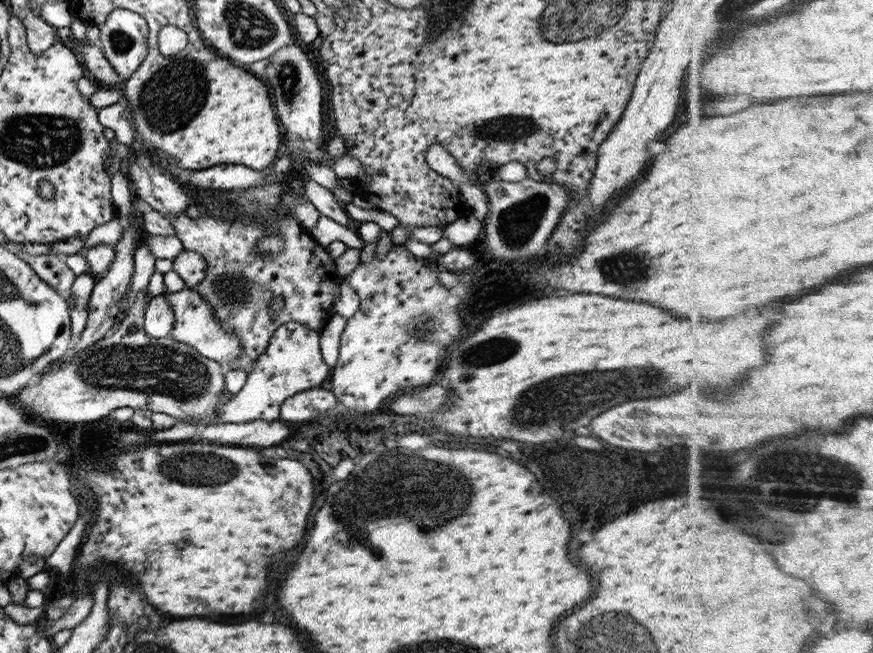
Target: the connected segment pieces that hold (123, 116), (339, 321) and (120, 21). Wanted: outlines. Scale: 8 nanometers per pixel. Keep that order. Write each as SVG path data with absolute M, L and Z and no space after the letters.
M125 98L96 111L97 121L102 128L110 129L115 134L115 143L129 147L133 144L134 135L133 117L130 116L130 111Z
M331 310L323 326L319 329L319 352L322 362L328 373L337 362L340 334L345 326L346 319Z
M116 8L109 12L106 19L96 26L100 32L98 47L105 60L121 78L121 81L129 79L145 59L148 47L146 43L148 35L146 20L136 12L124 8Z

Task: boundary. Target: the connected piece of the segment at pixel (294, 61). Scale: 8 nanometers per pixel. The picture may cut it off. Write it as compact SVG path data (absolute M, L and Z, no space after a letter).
M294 43L288 44L281 50L274 52L266 60L266 66L259 78L267 86L274 113L287 136L295 136L297 140L309 139L317 141L323 139L323 116L321 116L321 102L323 102L323 86L303 50Z

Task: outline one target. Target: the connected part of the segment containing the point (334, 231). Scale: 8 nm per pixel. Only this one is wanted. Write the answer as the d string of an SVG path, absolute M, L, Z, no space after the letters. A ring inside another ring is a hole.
M319 215L316 225L308 229L308 235L314 243L325 247L333 241L341 241L346 247L357 248L361 250L364 243L354 232L346 226L337 224L327 216Z

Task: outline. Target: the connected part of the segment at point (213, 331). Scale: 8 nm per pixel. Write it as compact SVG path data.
M187 287L179 292L164 294L164 297L173 309L173 328L168 336L171 340L195 349L202 357L214 360L219 365L234 362L236 358L241 357L241 344L239 344L240 340L237 340L237 335L222 327L209 303L206 303L197 291Z

